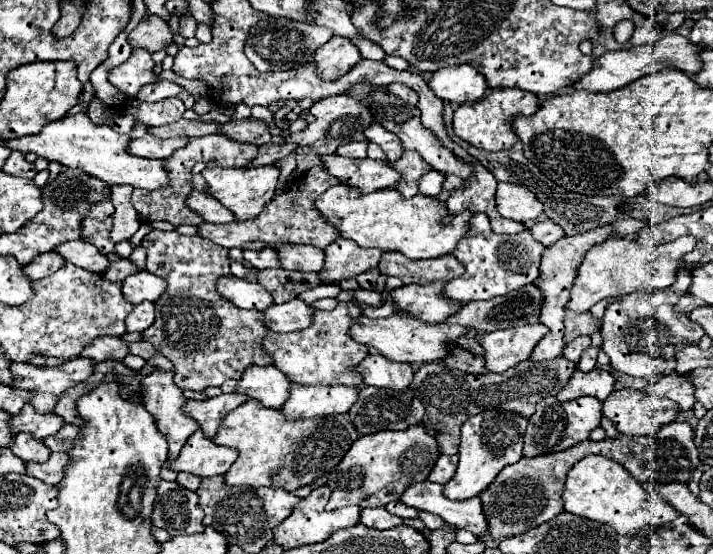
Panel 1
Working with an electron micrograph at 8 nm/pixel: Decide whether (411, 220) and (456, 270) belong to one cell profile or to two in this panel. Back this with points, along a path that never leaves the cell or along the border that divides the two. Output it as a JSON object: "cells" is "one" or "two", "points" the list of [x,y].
{"cells":"two","points":[[383,252],[398,251],[404,254],[404,256],[407,256],[408,258],[413,258],[414,260],[432,259],[445,255],[453,255]]}

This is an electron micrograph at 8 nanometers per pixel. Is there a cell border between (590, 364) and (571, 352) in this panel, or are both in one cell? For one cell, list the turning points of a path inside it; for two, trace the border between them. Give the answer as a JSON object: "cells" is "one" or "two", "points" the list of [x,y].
{"cells":"two","points":[[577,364],[580,361],[582,352],[586,348],[589,348],[591,346]]}

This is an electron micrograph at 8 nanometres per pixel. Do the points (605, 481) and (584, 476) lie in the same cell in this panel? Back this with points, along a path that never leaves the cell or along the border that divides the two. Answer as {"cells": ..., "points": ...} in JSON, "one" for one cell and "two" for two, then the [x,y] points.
{"cells":"one","points":[[595,478]]}

